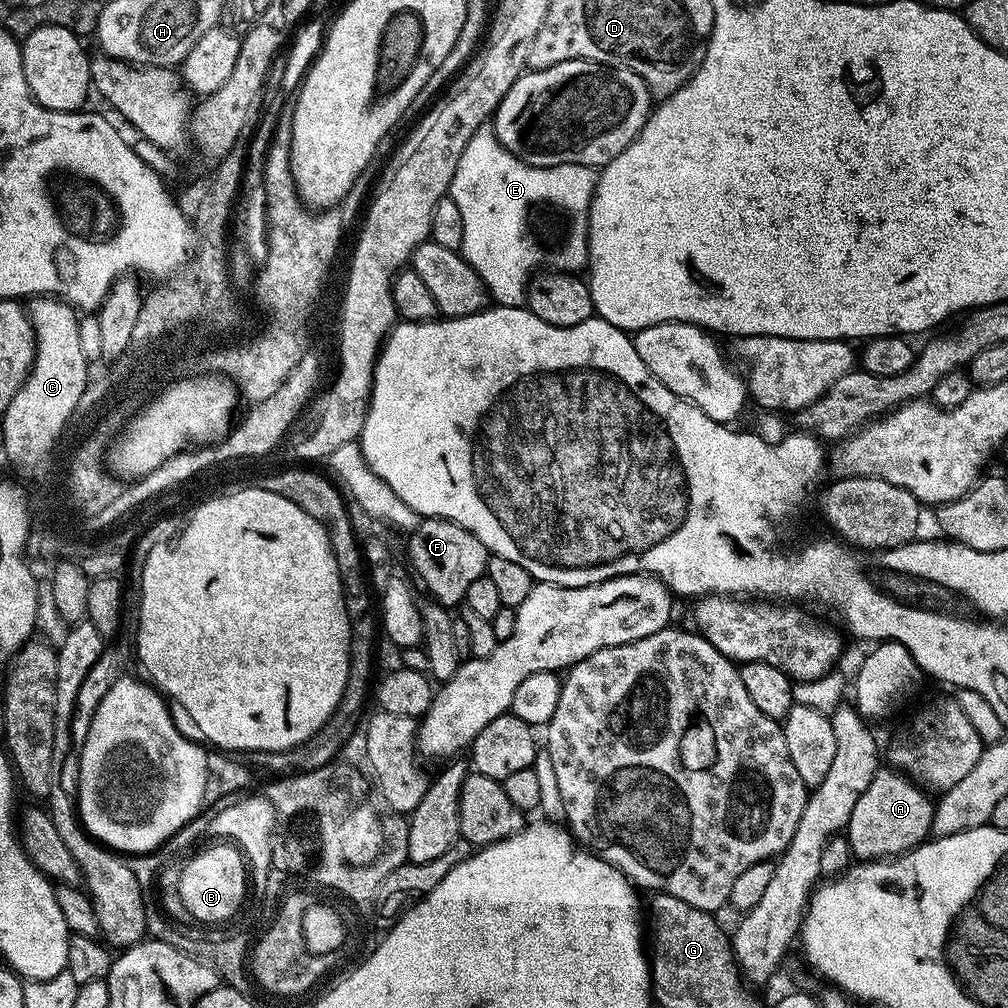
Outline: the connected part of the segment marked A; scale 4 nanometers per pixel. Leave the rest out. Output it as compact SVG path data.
M899 770L877 772L874 782L866 786L866 794L858 798L854 814L850 814L846 835L853 857L860 862L883 860L917 848L929 839L933 811L933 797L905 773Z

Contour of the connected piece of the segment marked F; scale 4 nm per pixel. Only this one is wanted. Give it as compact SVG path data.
M443 518L435 519L421 519L420 525L407 537L408 560L412 563L417 578L424 583L424 588L428 591L425 593L431 599L445 606L456 603L459 605L466 590L470 590L470 582L487 573L490 553L473 532L464 528L463 523Z

